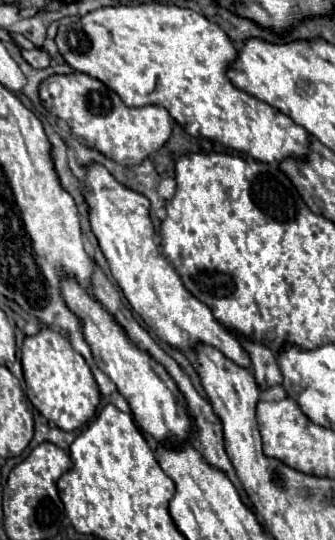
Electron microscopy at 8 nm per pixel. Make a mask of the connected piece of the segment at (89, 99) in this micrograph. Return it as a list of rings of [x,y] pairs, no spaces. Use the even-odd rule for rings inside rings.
[[[72,72],[68,76],[50,76],[40,84],[40,100],[50,114],[70,126],[72,134],[84,138],[106,158],[122,166],[140,164],[152,152],[160,150],[172,134],[172,118],[168,110],[162,106],[128,108],[114,90],[82,72]]]

